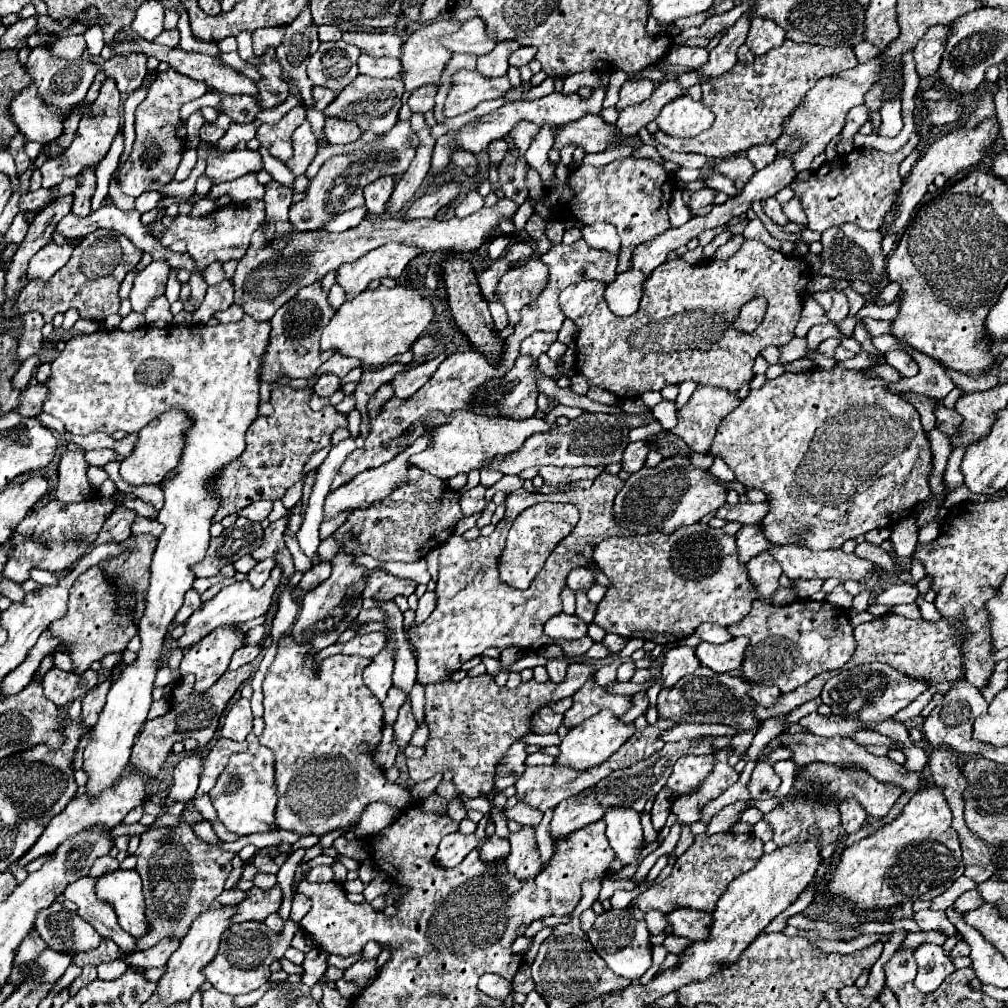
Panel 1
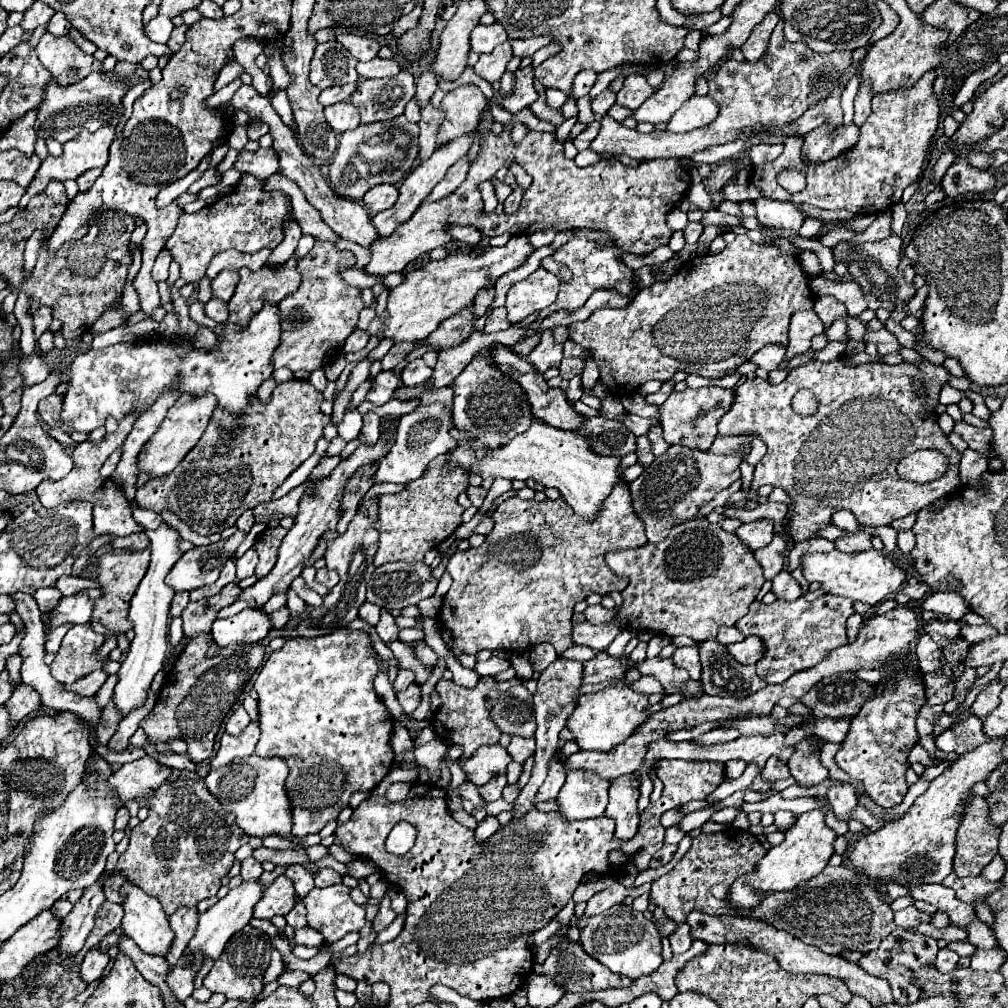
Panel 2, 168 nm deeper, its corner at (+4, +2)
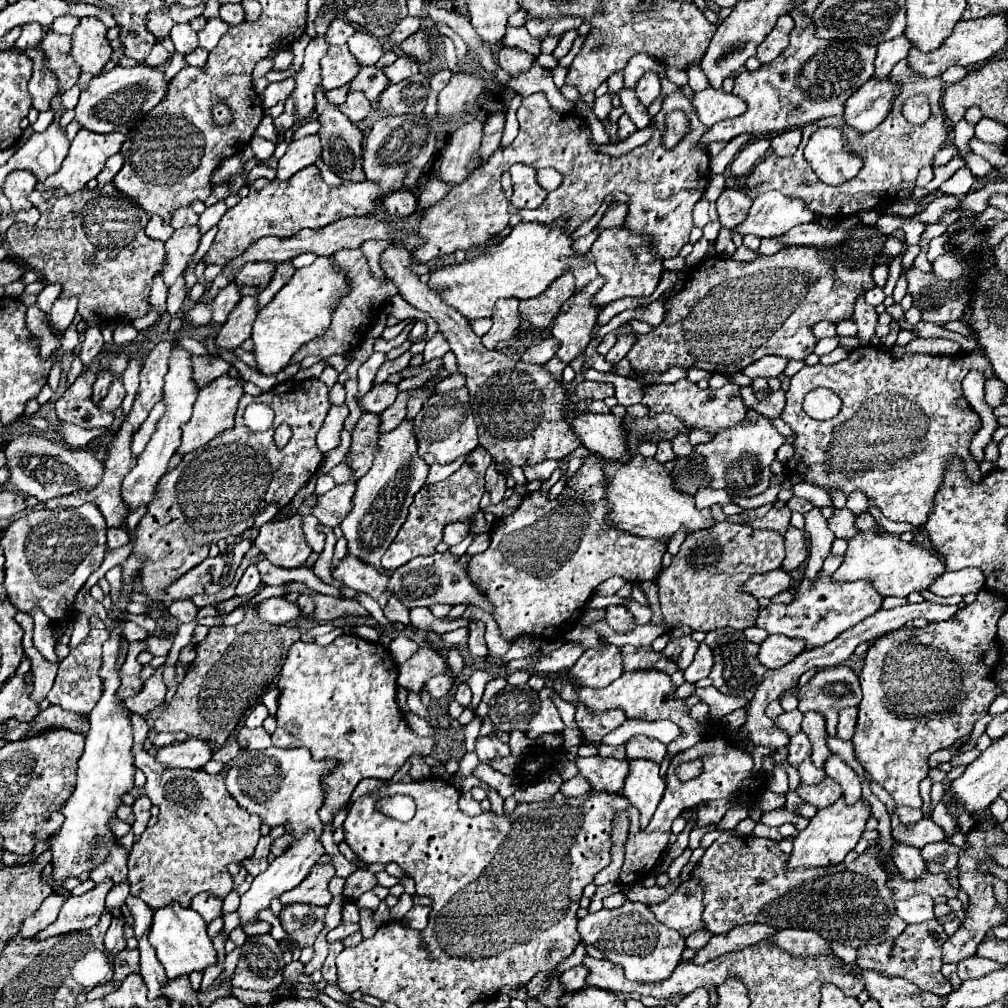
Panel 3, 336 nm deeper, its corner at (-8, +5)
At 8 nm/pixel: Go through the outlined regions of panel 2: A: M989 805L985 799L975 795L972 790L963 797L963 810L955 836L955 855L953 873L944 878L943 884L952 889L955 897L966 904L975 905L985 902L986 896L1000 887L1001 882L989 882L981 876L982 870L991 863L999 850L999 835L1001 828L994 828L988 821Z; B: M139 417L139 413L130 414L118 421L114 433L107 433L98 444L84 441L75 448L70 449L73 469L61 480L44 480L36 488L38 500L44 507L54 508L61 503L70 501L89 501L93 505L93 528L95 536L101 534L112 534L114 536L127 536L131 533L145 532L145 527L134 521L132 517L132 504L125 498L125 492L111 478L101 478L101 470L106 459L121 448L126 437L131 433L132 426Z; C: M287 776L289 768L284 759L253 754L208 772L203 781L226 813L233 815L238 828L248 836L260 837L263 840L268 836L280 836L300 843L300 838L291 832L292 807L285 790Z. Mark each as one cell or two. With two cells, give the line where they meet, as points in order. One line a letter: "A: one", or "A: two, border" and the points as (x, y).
A: two, border (953, 872), (961, 877), (980, 876)
B: one
C: one

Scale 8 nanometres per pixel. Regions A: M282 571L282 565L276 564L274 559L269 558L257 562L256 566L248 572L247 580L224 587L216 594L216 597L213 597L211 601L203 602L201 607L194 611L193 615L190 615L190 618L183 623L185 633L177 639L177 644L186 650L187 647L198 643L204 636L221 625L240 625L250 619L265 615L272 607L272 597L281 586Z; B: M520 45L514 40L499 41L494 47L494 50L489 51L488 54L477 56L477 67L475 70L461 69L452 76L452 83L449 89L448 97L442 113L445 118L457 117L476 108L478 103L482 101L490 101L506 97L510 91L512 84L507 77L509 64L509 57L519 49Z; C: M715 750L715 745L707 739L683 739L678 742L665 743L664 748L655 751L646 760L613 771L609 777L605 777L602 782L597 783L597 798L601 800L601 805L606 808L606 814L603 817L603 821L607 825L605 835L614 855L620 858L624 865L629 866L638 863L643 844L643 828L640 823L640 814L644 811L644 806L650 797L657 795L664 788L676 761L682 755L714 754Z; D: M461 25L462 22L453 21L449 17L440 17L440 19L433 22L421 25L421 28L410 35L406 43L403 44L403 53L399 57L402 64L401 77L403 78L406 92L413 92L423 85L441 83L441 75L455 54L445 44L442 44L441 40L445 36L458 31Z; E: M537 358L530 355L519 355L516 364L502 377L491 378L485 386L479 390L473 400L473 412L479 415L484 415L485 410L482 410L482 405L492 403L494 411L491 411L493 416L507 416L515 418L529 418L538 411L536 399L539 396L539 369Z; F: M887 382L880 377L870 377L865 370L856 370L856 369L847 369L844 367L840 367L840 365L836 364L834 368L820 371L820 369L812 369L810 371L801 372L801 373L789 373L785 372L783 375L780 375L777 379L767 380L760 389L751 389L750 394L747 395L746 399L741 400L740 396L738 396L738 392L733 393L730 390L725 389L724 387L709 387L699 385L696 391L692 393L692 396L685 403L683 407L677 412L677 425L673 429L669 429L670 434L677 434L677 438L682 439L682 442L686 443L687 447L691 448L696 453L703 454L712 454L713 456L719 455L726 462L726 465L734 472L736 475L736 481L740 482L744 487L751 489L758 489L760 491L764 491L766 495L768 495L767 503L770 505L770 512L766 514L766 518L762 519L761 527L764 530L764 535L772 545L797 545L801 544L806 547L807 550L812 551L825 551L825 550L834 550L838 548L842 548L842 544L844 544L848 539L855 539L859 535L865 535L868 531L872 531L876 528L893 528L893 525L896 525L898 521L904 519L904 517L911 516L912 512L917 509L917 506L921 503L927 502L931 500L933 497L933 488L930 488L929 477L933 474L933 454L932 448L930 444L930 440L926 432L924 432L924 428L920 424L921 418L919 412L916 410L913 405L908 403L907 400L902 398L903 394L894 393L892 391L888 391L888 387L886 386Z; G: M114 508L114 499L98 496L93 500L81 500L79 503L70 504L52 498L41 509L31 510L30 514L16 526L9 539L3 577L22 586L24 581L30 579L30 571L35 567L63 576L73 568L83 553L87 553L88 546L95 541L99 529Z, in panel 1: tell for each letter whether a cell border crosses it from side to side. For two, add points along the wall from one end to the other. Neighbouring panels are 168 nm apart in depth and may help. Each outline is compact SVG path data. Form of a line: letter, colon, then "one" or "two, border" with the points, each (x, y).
A: two, border (276, 564), (261, 586), (256, 587), (247, 580)
B: two, border (475, 69), (479, 74), (490, 78), (506, 75)
C: two, border (606, 810), (612, 805), (625, 805), (632, 806), (640, 812)
D: one
E: one
F: two, border (741, 400), (719, 423), (711, 440), (709, 453)
G: one

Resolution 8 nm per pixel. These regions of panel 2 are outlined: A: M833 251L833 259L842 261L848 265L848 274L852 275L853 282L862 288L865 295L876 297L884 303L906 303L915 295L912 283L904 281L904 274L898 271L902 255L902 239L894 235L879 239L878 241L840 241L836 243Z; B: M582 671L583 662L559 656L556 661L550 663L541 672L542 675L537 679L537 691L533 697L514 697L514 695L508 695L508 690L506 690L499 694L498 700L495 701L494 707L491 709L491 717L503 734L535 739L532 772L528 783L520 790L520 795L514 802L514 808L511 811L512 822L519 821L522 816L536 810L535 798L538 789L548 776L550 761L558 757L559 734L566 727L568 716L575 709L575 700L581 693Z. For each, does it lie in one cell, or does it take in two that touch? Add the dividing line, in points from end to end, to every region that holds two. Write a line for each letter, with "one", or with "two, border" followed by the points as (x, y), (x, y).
A: one
B: two, border (533, 697), (536, 721), (533, 737)

